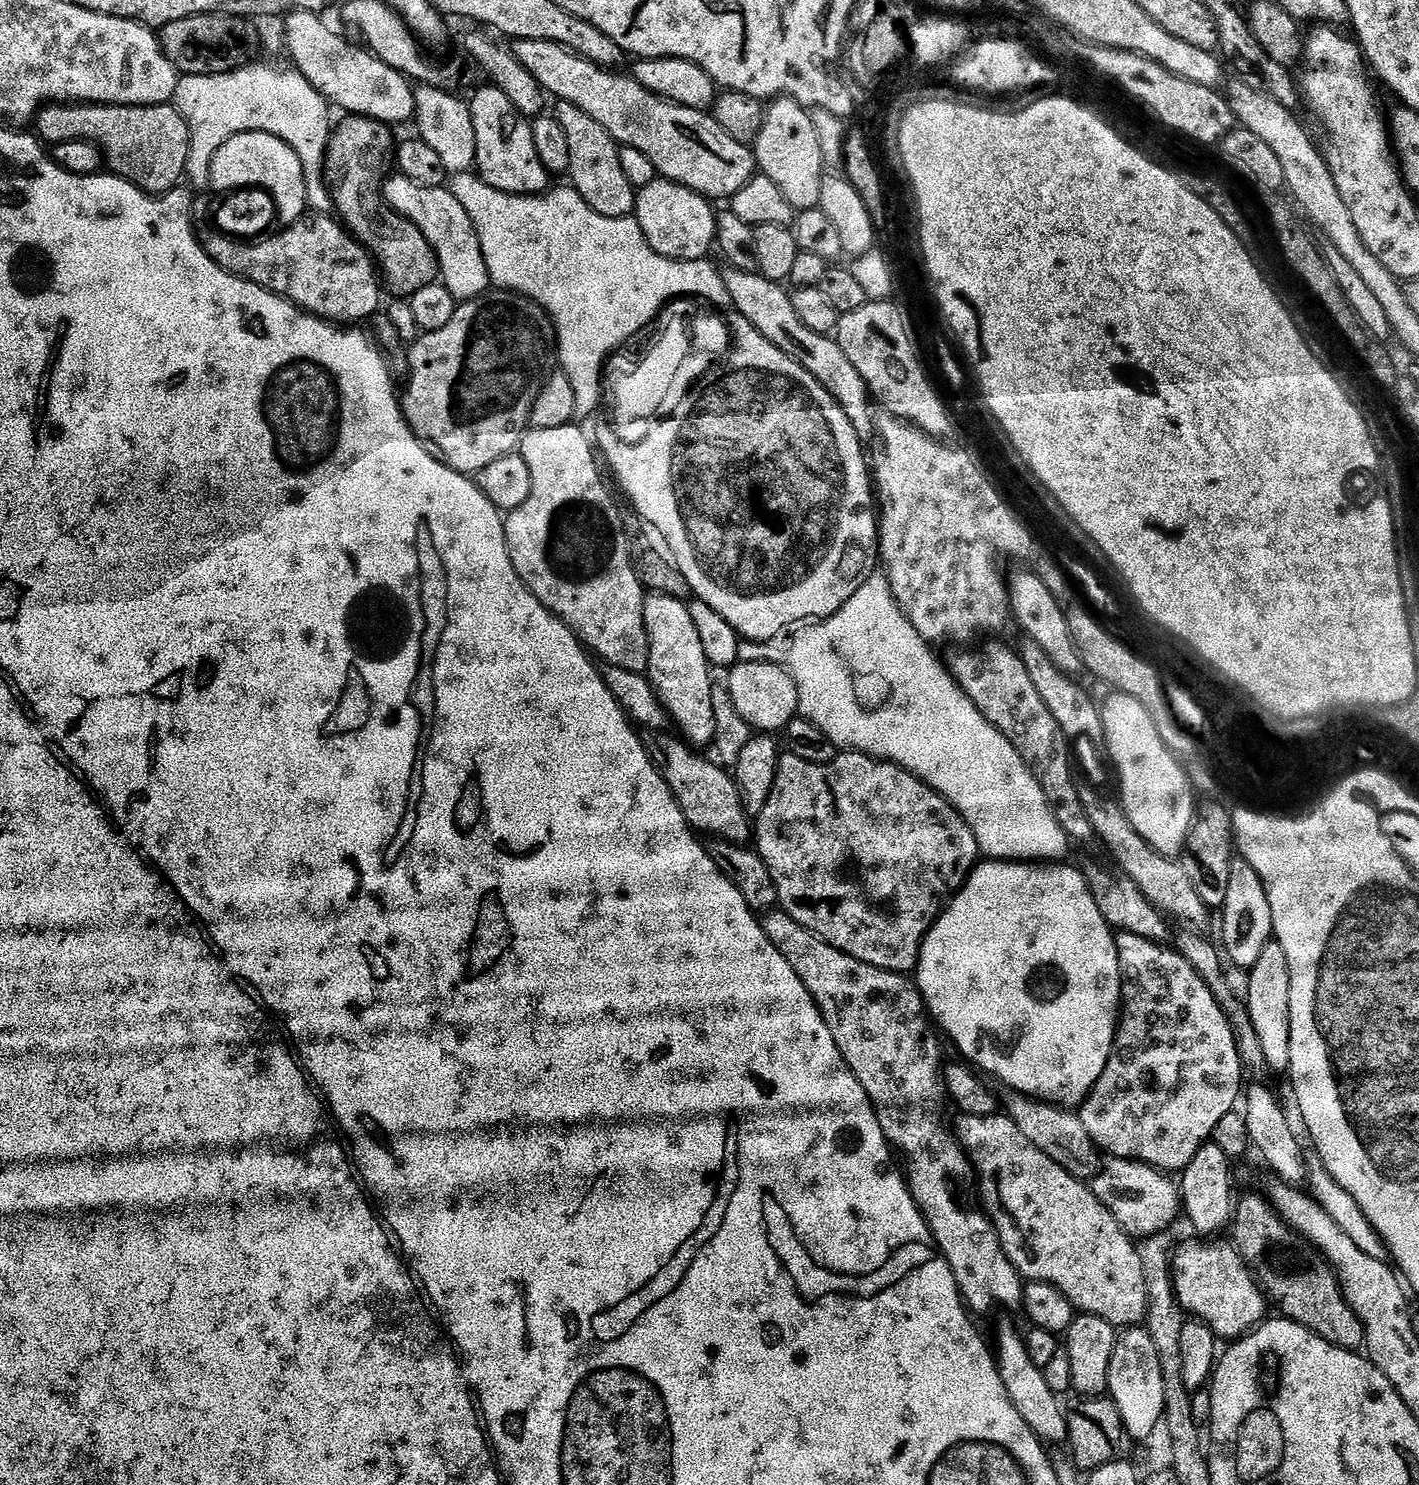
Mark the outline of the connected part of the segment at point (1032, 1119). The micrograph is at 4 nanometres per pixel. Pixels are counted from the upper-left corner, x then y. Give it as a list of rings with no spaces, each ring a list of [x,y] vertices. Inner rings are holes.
[[[1012,1090],[1007,1094],[1009,1095],[1008,1109],[1006,1109],[1008,1119],[1016,1123],[1018,1130],[1022,1130],[1022,1134],[1026,1134],[1028,1141],[1034,1146],[1038,1146],[1038,1150],[1042,1150],[1042,1154],[1046,1154],[1051,1160],[1058,1162],[1058,1166],[1065,1168],[1077,1180],[1088,1182],[1097,1175],[1098,1149],[1090,1138],[1086,1126],[1082,1126],[1079,1115],[1072,1113],[1071,1116],[1070,1113],[1063,1112],[1063,1110],[1068,1111],[1063,1107],[1041,1102],[1022,1092]]]

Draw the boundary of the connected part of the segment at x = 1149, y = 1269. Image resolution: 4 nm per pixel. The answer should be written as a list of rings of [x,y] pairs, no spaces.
[[[1171,1235],[1150,1236],[1139,1241],[1142,1270],[1146,1274],[1146,1290],[1148,1291],[1148,1315],[1146,1327],[1160,1351],[1160,1364],[1163,1366],[1164,1389],[1168,1391],[1168,1404],[1164,1407],[1163,1420],[1188,1420],[1188,1424],[1198,1424],[1197,1413],[1192,1410],[1193,1393],[1184,1381],[1182,1366],[1182,1350],[1180,1339],[1186,1323],[1186,1313],[1176,1298],[1176,1281],[1172,1271],[1174,1259],[1174,1243]]]

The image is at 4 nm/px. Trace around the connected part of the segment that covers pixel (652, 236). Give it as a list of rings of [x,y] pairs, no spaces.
[[[657,178],[637,191],[634,218],[640,223],[649,246],[660,256],[668,260],[703,260],[709,255],[707,252],[711,250],[712,244],[714,248],[718,240],[718,216],[715,211],[712,213],[711,207],[713,205],[699,193],[672,180]]]

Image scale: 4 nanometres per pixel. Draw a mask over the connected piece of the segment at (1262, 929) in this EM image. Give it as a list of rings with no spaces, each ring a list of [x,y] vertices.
[[[1243,862],[1233,863],[1232,876],[1228,882],[1228,893],[1226,894],[1222,908],[1224,912],[1228,911],[1224,916],[1223,951],[1226,953],[1228,960],[1229,958],[1236,960],[1238,967],[1244,968],[1244,970],[1251,970],[1258,962],[1258,958],[1262,958],[1262,954],[1273,939],[1274,933],[1272,931],[1272,911],[1270,910],[1270,902],[1268,901],[1268,891],[1264,888],[1259,874],[1249,864]]]

